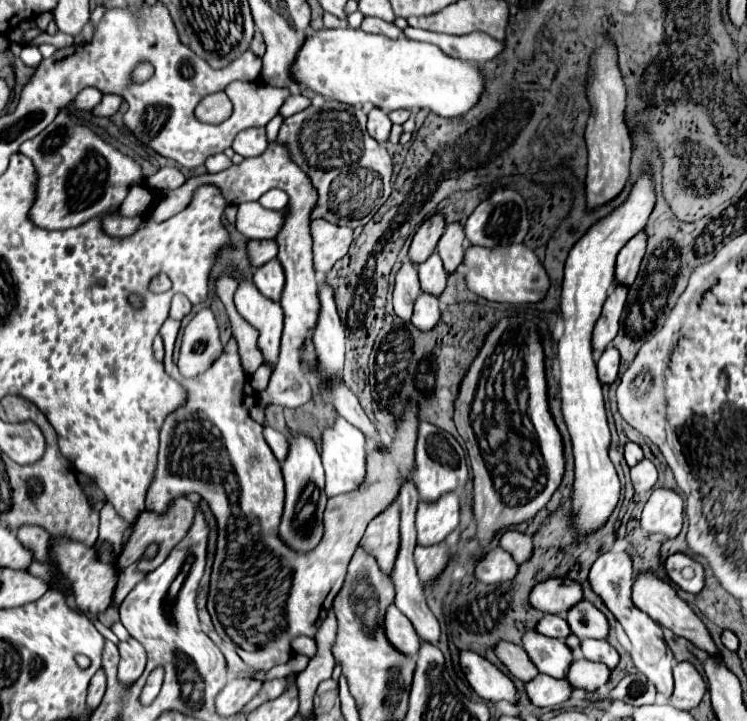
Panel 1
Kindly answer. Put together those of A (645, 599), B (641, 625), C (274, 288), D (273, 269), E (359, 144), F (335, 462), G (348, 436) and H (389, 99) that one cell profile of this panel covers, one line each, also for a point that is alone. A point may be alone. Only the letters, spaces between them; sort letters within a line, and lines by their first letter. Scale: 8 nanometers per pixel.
A
B
C D
E
F G
H

